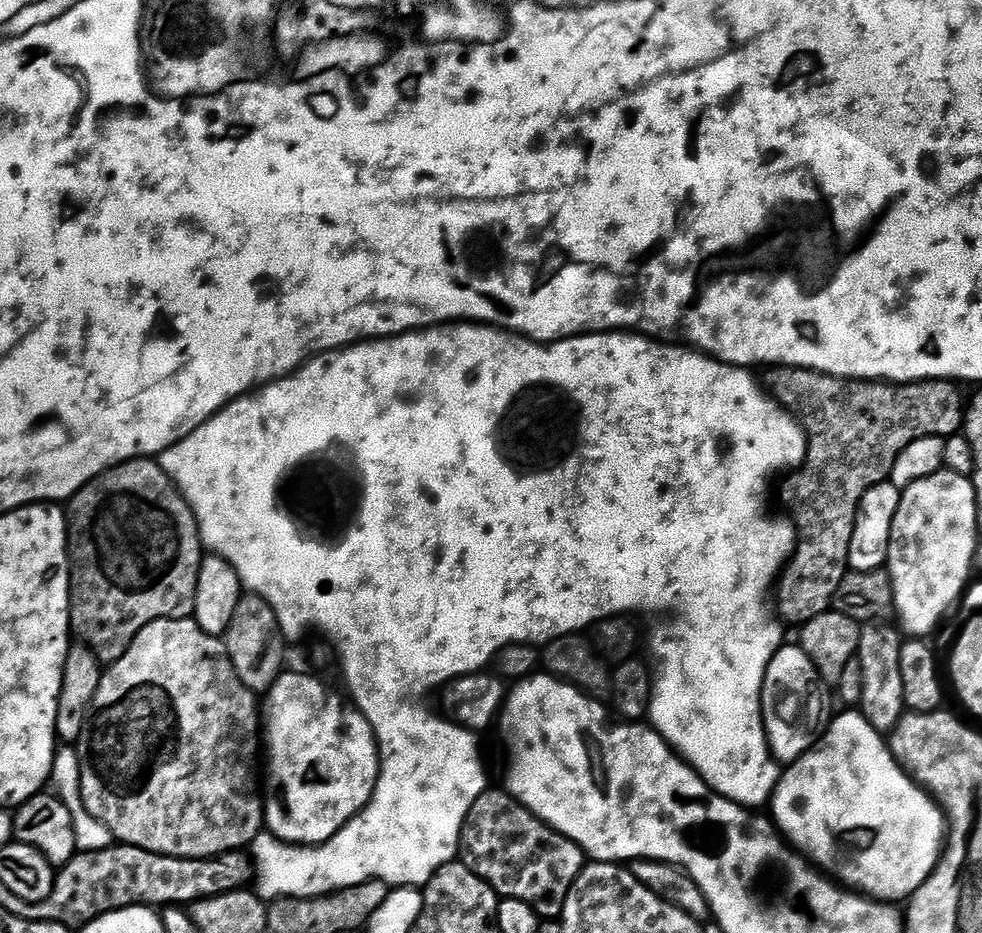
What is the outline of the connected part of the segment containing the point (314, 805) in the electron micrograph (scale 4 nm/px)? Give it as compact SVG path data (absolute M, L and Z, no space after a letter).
M285 670L274 682L274 686L266 693L266 707L262 716L262 740L266 745L266 764L268 760L268 776L266 772L266 828L271 835L282 841L301 846L315 846L324 844L341 832L355 816L360 815L372 802L372 795L376 793L376 783L380 780L380 746L376 743L376 735L372 724L365 718L360 709L351 703L344 704L344 700L332 688L327 688L316 676L307 676L304 672Z

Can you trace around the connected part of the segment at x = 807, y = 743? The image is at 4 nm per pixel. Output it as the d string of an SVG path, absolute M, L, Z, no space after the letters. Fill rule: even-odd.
M785 646L779 648L770 662L768 673L764 679L764 691L767 693L764 702L764 726L768 729L768 747L771 755L775 756L781 765L793 764L795 760L805 756L809 750L815 748L823 740L829 724L834 719L834 711L832 712L833 689L828 681L822 679L820 671L814 666L812 659L804 653L803 648Z

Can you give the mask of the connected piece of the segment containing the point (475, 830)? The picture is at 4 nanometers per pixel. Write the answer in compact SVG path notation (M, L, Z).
M489 790L480 795L478 802L468 815L462 837L462 852L467 863L474 871L486 880L496 895L509 900L524 900L532 905L541 917L563 917L564 904L576 885L576 879L586 866L586 853L570 838L561 832L555 832L545 820L539 820L522 802L512 797L511 792Z

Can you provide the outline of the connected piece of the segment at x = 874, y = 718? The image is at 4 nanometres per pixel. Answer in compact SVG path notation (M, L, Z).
M868 622L860 629L858 667L862 687L858 708L880 733L888 734L906 711L902 678L902 650L905 641L900 640L902 632L899 627L891 628L890 625L884 623L888 622Z

